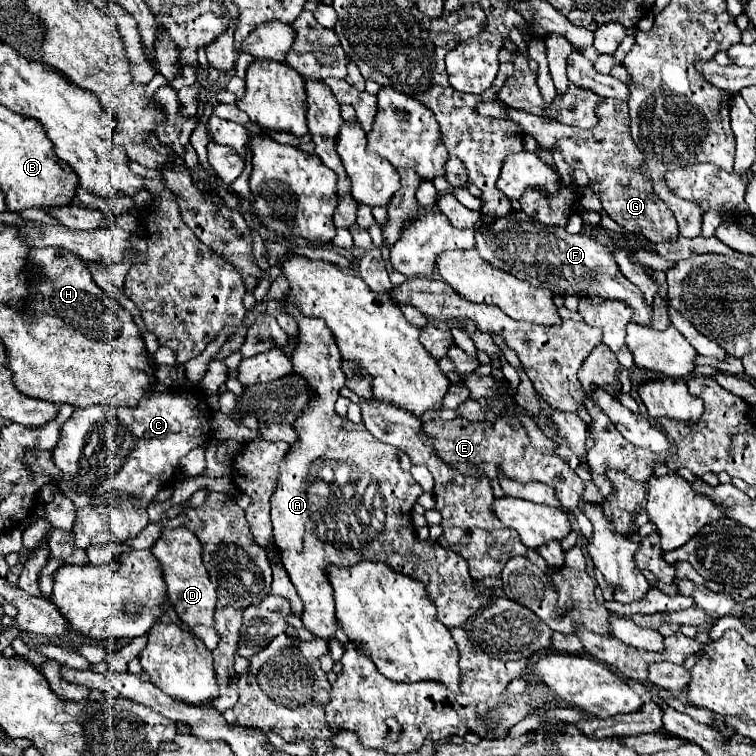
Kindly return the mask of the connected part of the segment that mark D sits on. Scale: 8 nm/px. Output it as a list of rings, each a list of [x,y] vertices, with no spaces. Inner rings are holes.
[[[176,527],[160,535],[160,539],[152,547],[154,557],[162,565],[164,581],[168,585],[168,595],[172,601],[172,607],[176,615],[180,617],[186,627],[196,627],[196,625],[214,625],[214,611],[216,611],[216,601],[218,593],[214,585],[210,583],[210,577],[206,573],[206,567],[202,563],[202,547],[198,545],[198,537],[190,533],[186,527]]]

